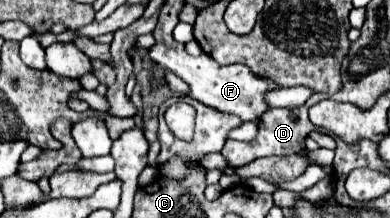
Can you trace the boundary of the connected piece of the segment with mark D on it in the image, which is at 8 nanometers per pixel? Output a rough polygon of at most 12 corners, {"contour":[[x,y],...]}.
{"contour":[[304,106],[272,108],[258,120],[252,142],[226,140],[222,154],[232,168],[256,158],[304,150],[316,126]]}

